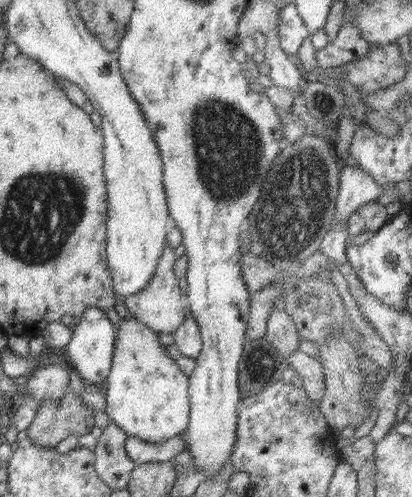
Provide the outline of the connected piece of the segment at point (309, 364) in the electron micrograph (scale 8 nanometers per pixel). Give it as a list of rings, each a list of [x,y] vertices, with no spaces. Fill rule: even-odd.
[[[295,350],[286,357],[287,365],[294,368],[302,378],[302,387],[317,405],[325,393],[325,378],[322,363],[307,353]]]

